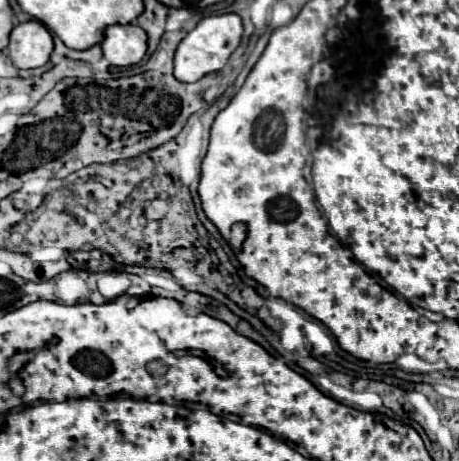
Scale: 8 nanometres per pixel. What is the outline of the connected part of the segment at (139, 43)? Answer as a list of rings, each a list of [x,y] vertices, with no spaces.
[[[114,24],[104,32],[102,52],[112,66],[132,66],[146,56],[146,34],[136,24]]]

